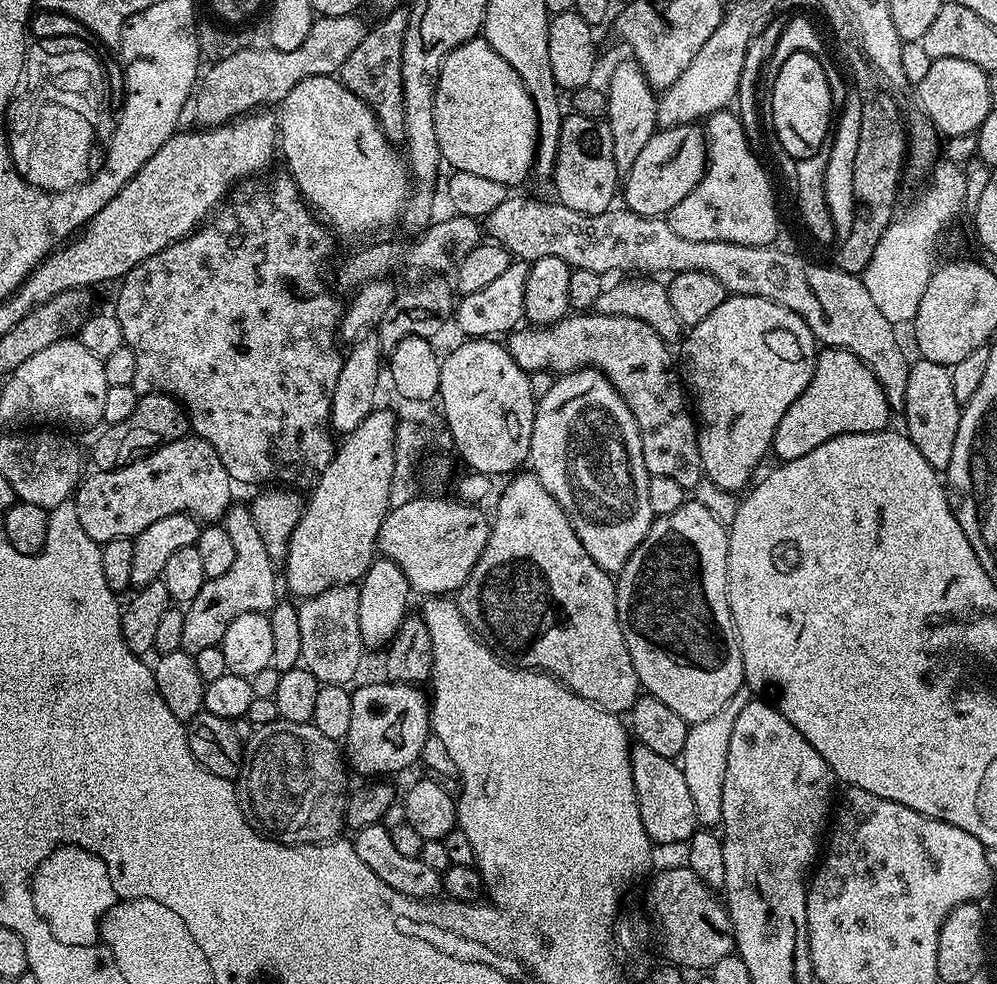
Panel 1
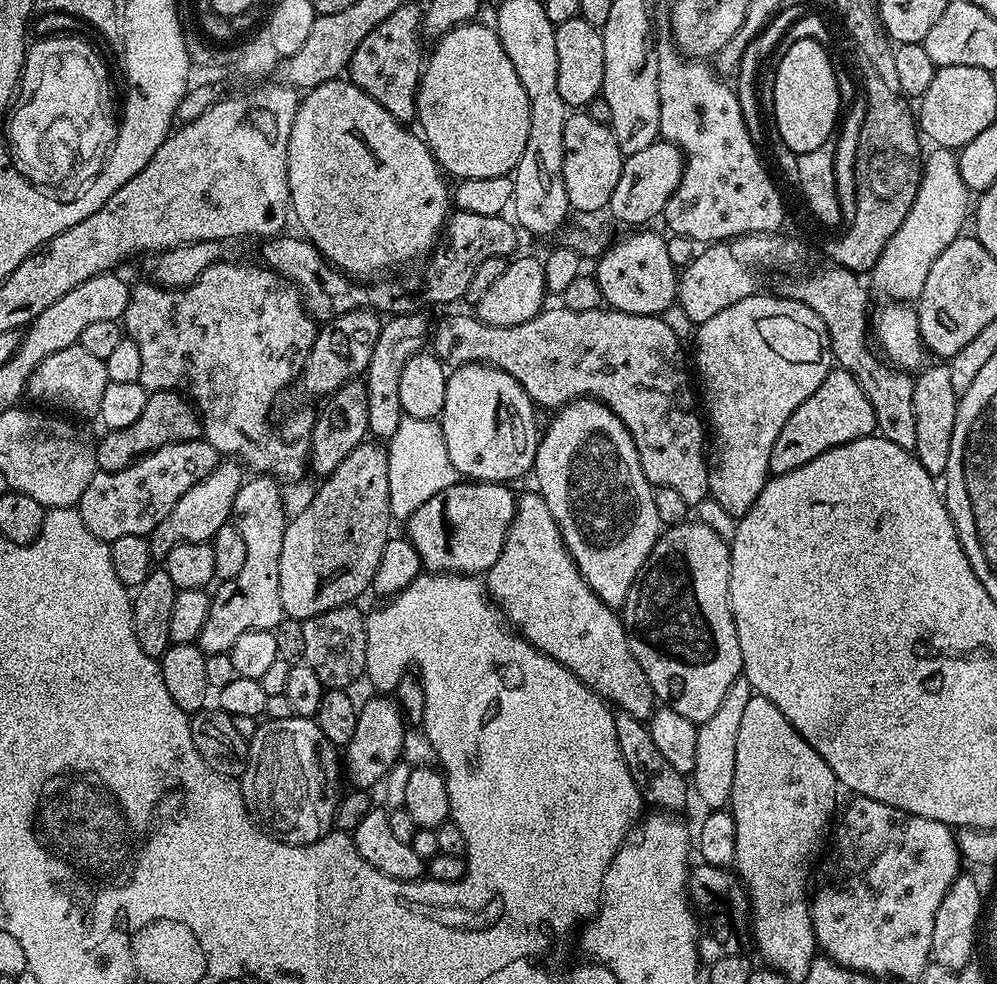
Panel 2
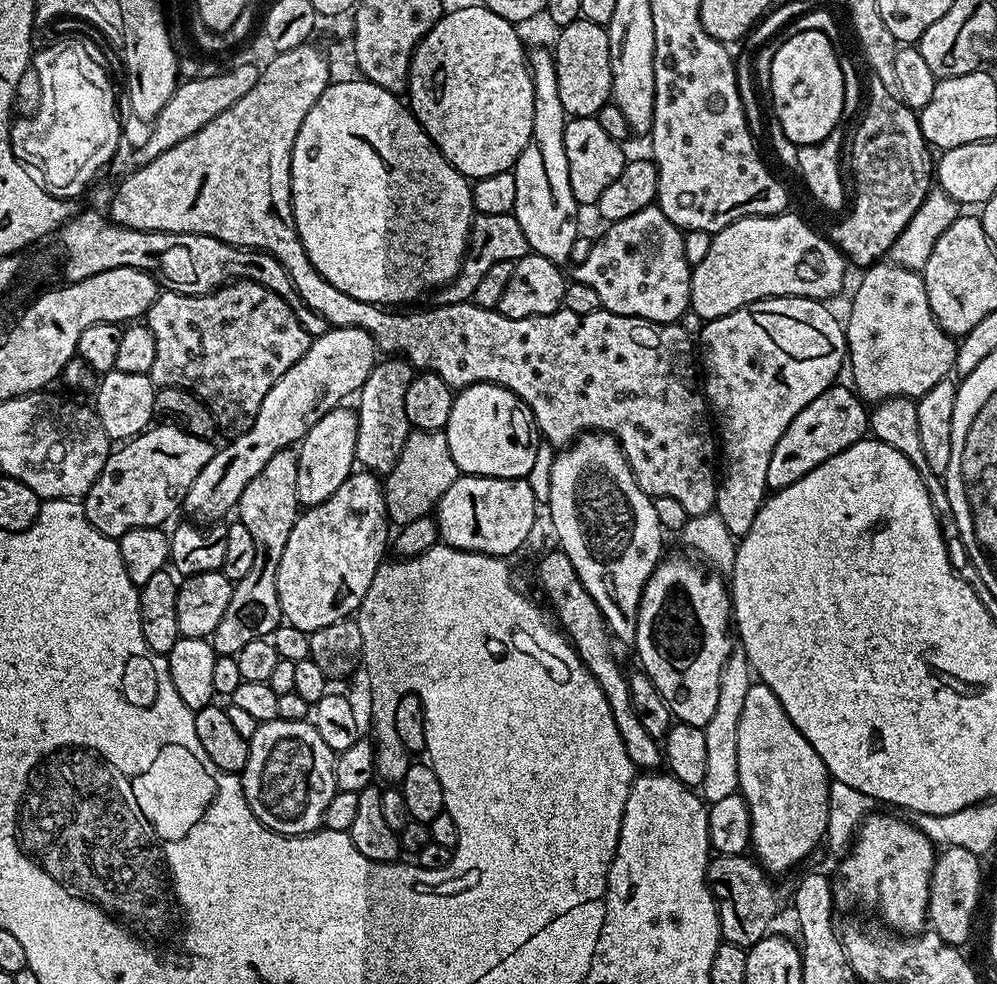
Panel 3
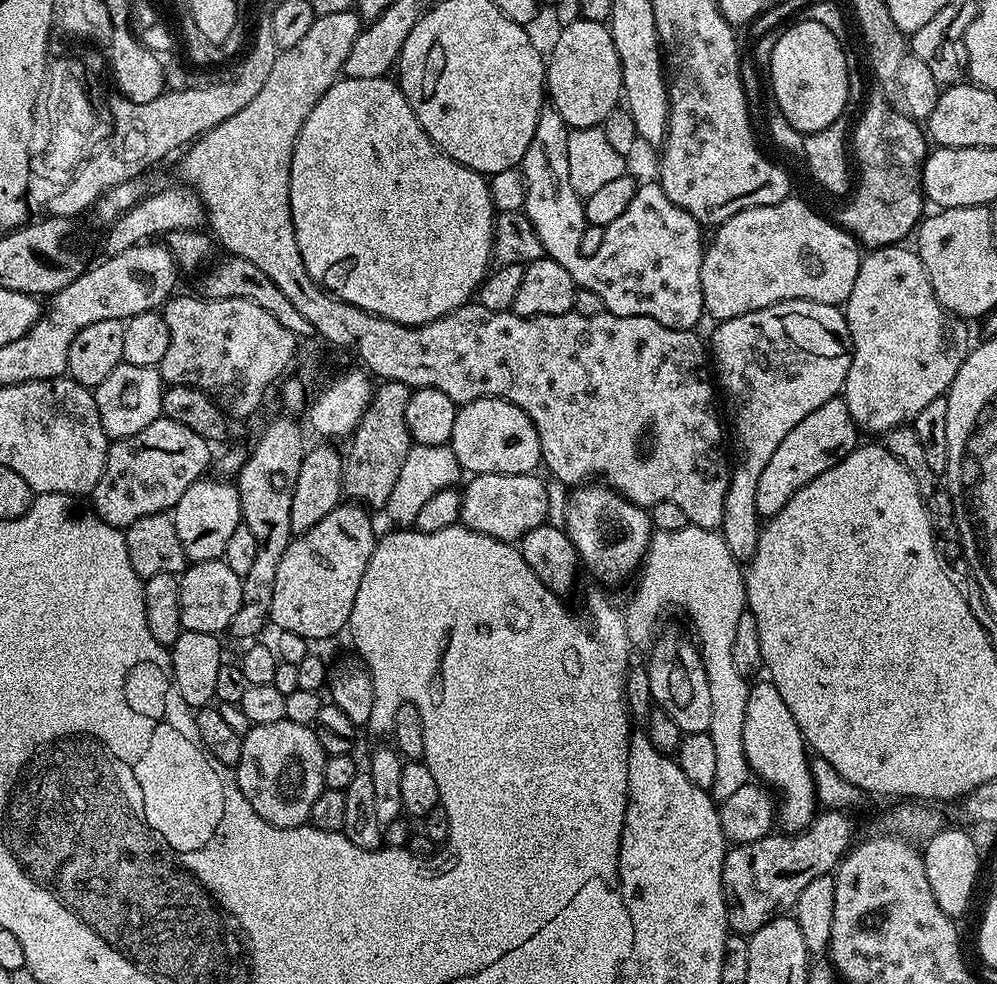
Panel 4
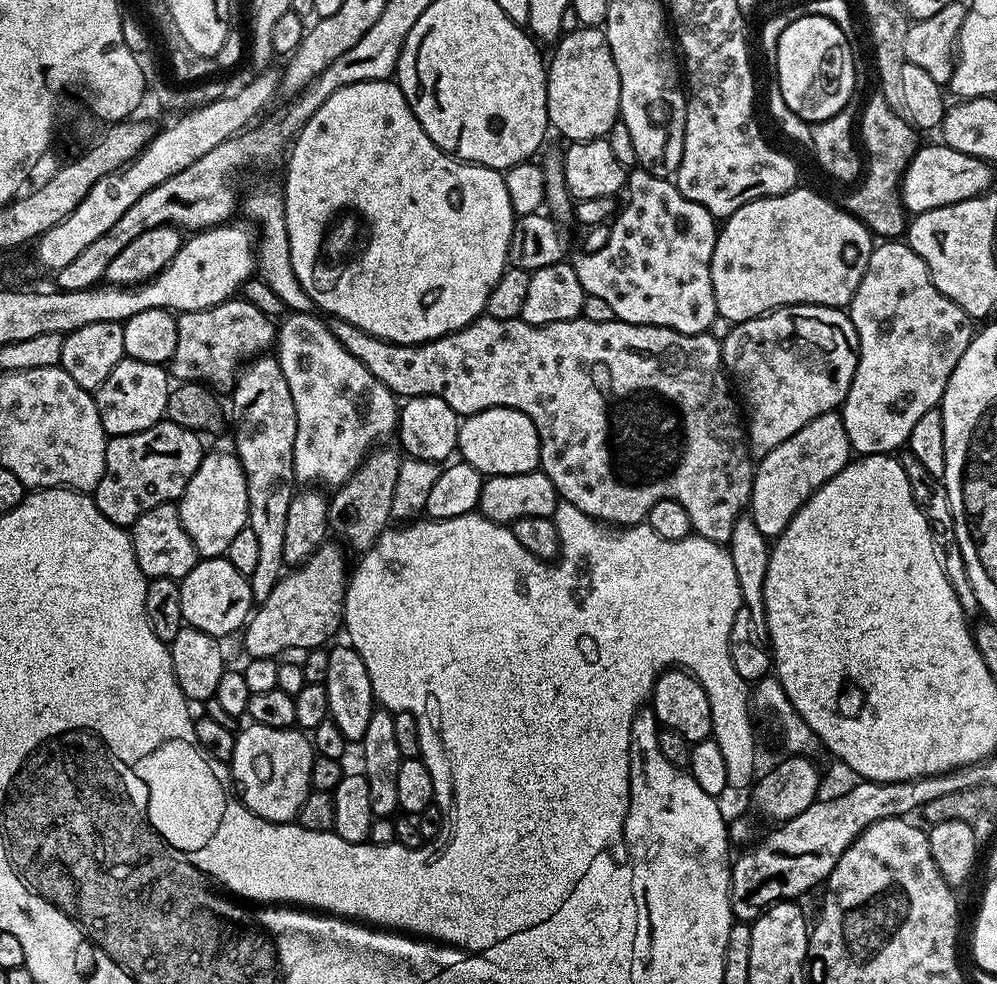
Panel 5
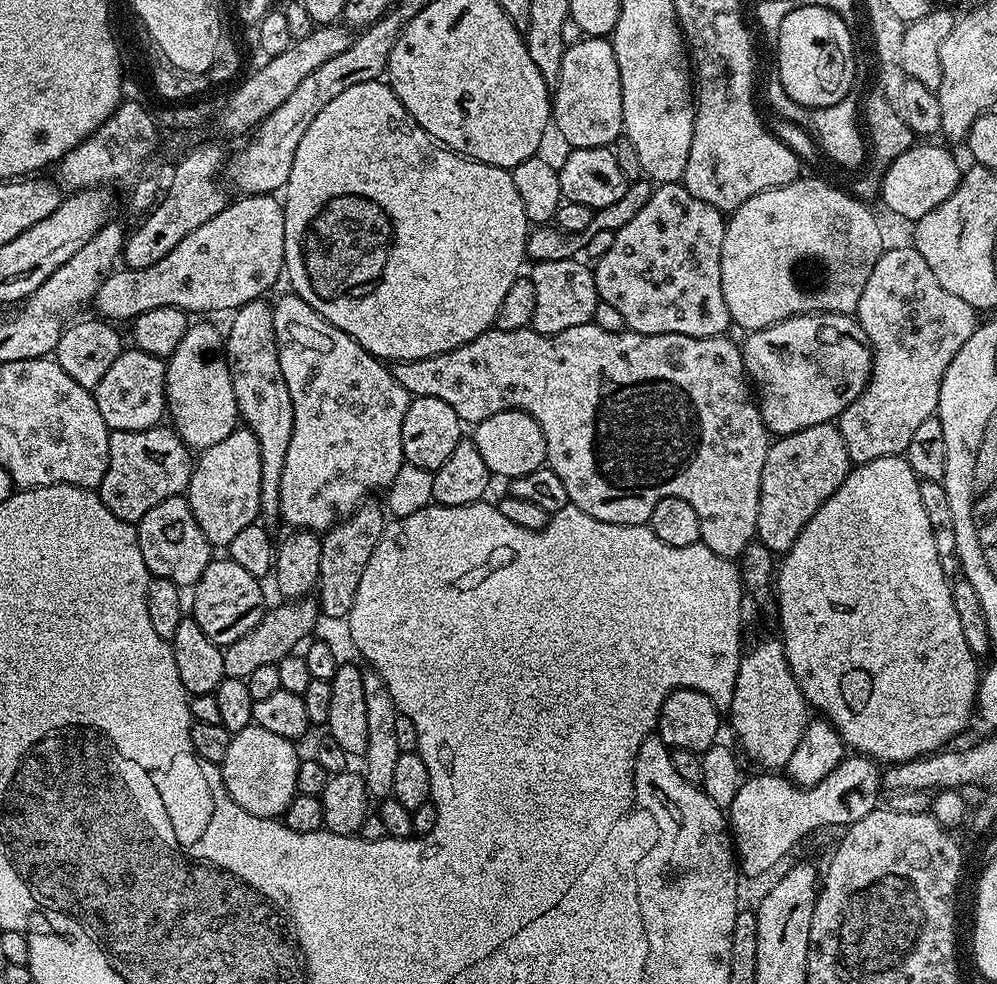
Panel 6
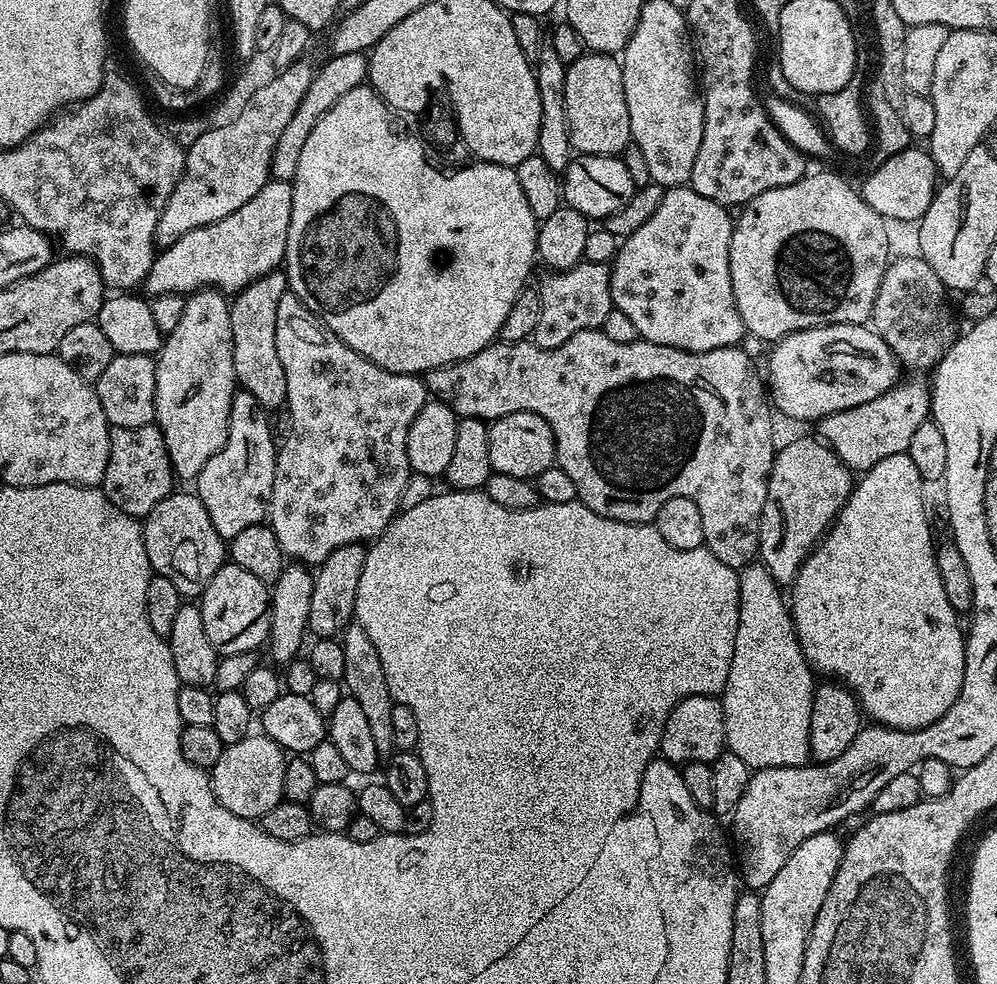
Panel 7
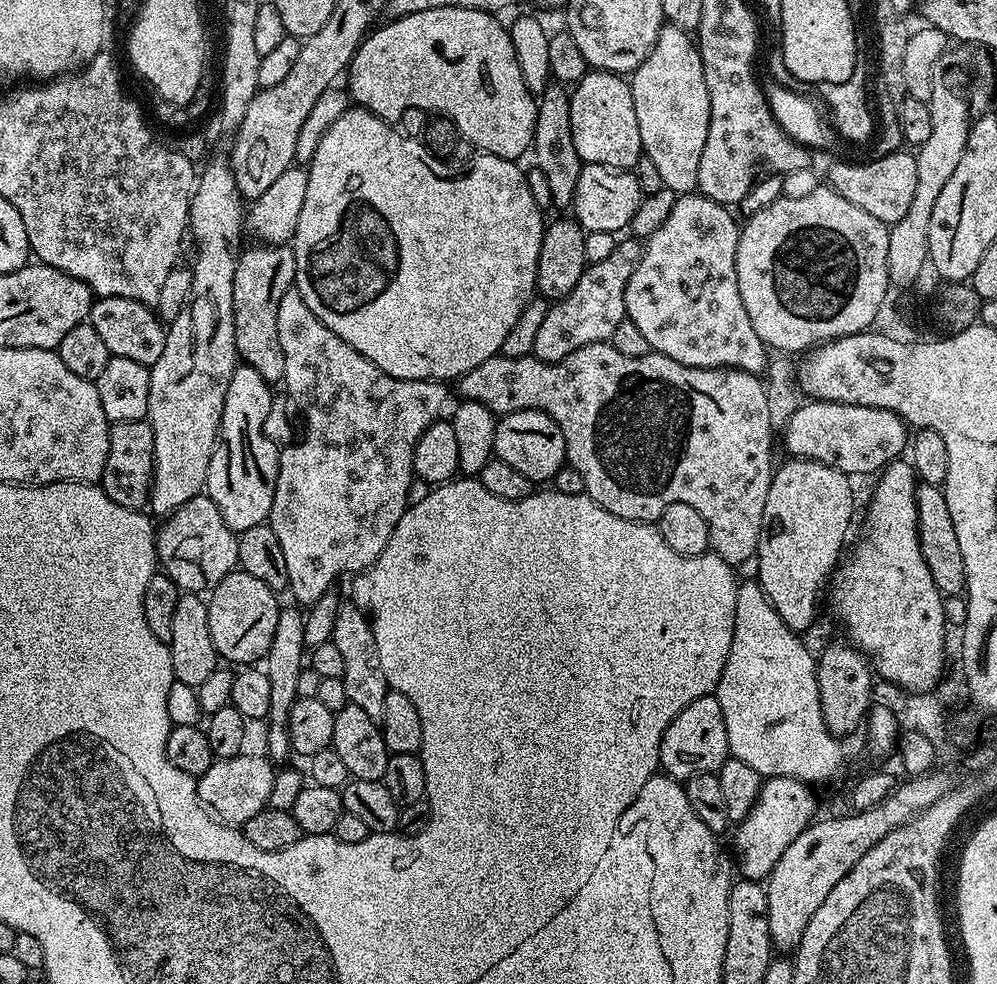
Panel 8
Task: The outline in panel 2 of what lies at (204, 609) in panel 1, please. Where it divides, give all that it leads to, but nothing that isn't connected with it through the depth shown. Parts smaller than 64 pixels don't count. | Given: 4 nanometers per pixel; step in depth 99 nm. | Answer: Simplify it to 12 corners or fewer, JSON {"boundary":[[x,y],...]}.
{"boundary":[[276,477],[245,479],[231,523],[242,574],[217,583],[198,641],[231,653],[286,619],[278,561],[289,517]]}

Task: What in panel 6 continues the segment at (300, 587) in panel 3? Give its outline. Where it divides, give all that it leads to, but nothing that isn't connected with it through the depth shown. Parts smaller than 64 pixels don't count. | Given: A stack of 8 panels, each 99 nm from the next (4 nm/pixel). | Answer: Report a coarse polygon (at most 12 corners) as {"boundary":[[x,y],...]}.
{"boundary":[[312,598],[269,607],[223,649],[225,676],[293,655],[313,635]]}

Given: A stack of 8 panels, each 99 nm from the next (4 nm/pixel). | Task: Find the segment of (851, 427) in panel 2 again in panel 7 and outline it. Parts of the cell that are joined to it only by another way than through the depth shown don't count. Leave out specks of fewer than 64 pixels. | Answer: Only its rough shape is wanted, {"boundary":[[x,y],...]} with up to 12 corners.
{"boundary":[[823,439],[772,463],[759,563],[791,585],[852,493]]}

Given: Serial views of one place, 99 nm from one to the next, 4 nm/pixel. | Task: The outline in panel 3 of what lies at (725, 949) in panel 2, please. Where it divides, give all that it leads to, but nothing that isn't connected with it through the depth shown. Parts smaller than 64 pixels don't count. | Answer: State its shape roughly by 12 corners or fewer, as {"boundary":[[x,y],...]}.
{"boundary":[[713,855],[708,886],[722,936],[750,949],[780,908],[751,855]]}

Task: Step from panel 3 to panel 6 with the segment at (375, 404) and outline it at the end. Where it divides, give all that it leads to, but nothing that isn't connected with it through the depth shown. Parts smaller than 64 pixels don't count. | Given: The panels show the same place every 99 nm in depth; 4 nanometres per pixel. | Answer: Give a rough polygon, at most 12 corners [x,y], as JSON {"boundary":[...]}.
{"boundary":[[370,500],[321,537],[316,600],[345,619],[386,523]]}

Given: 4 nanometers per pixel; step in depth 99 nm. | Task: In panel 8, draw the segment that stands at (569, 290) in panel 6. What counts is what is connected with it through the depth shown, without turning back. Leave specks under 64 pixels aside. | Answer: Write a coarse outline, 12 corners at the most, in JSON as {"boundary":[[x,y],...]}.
{"boundary":[[621,239],[549,307],[533,356],[611,341],[642,251]]}

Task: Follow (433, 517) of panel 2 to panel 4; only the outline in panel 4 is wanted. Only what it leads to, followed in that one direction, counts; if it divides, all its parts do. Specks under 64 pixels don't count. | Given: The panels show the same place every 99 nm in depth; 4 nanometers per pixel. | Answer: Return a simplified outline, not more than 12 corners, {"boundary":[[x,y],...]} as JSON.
{"boundary":[[481,472],[462,488],[460,524],[519,542],[545,523],[539,475]]}

